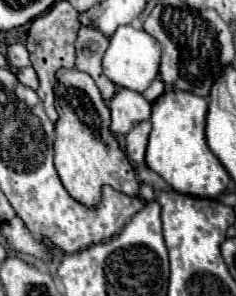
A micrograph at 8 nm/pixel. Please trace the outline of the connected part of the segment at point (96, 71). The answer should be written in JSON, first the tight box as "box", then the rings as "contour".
{"box":[76,28,116,104],"contour":[[[80,28],[76,40],[76,70],[94,78],[104,102],[108,104],[116,92],[116,86],[102,72],[102,56],[108,48],[108,38],[94,28]]]}

